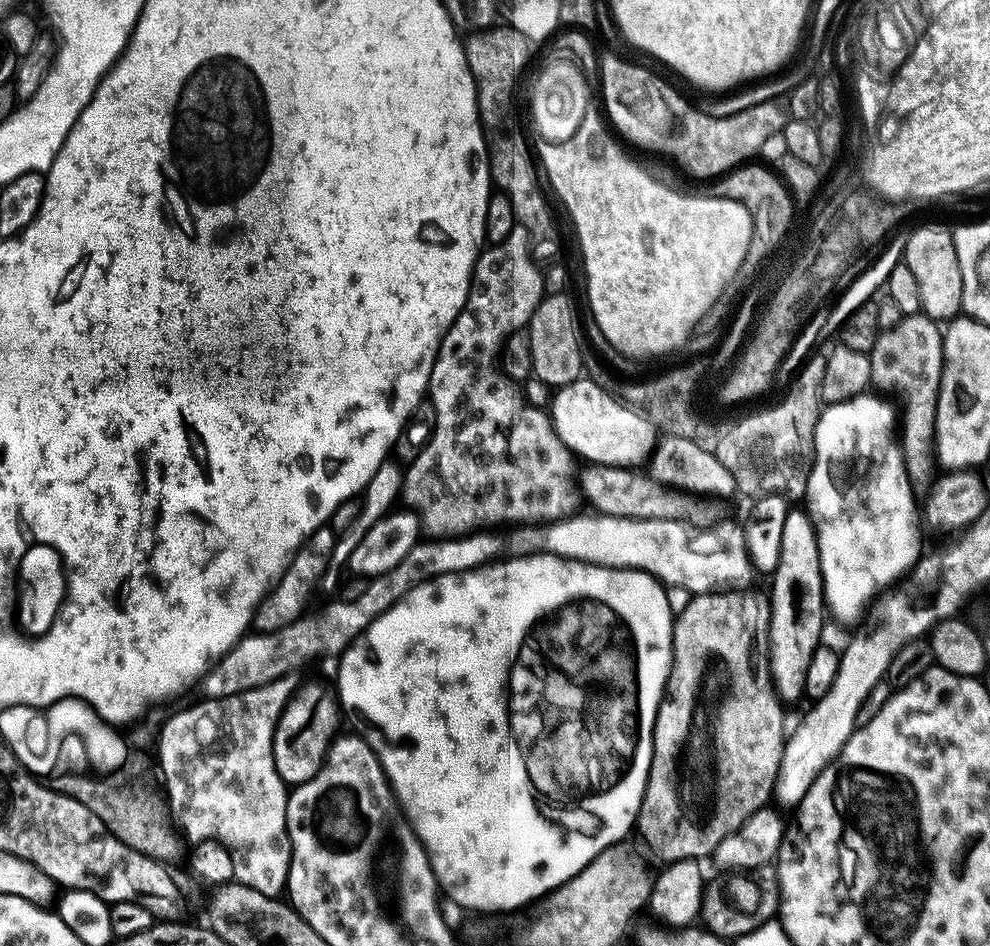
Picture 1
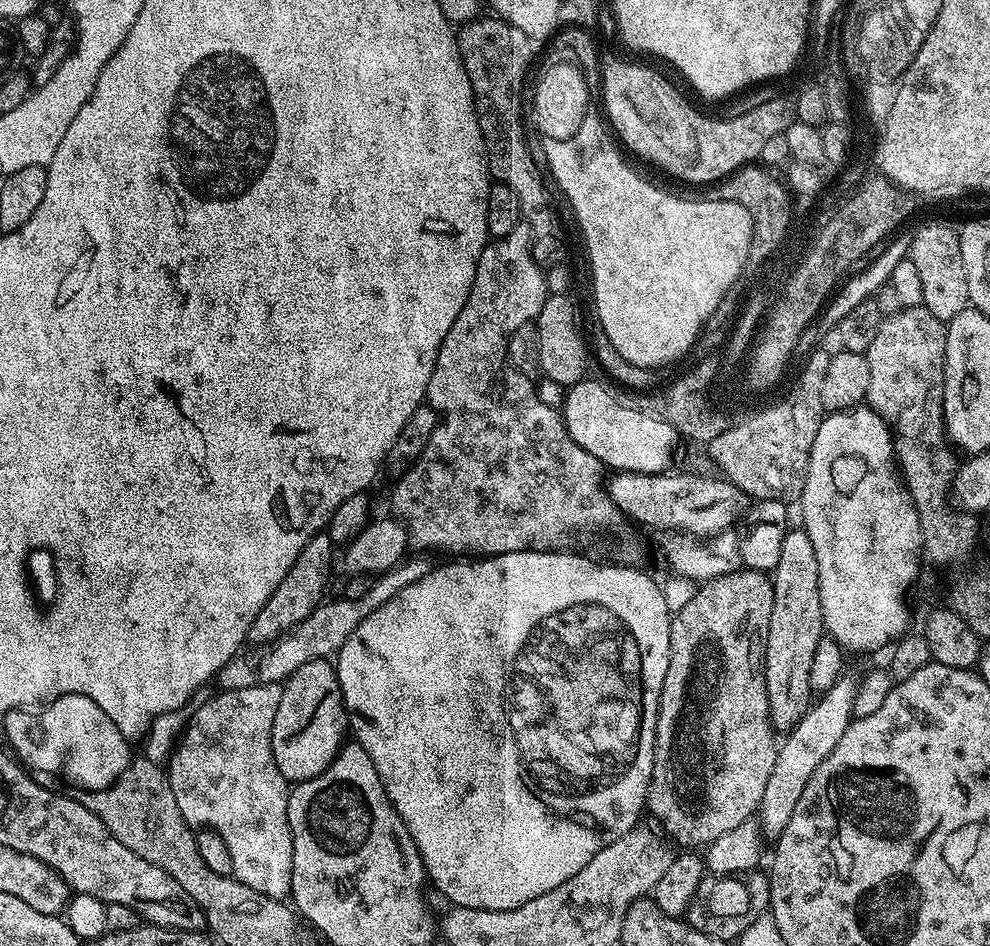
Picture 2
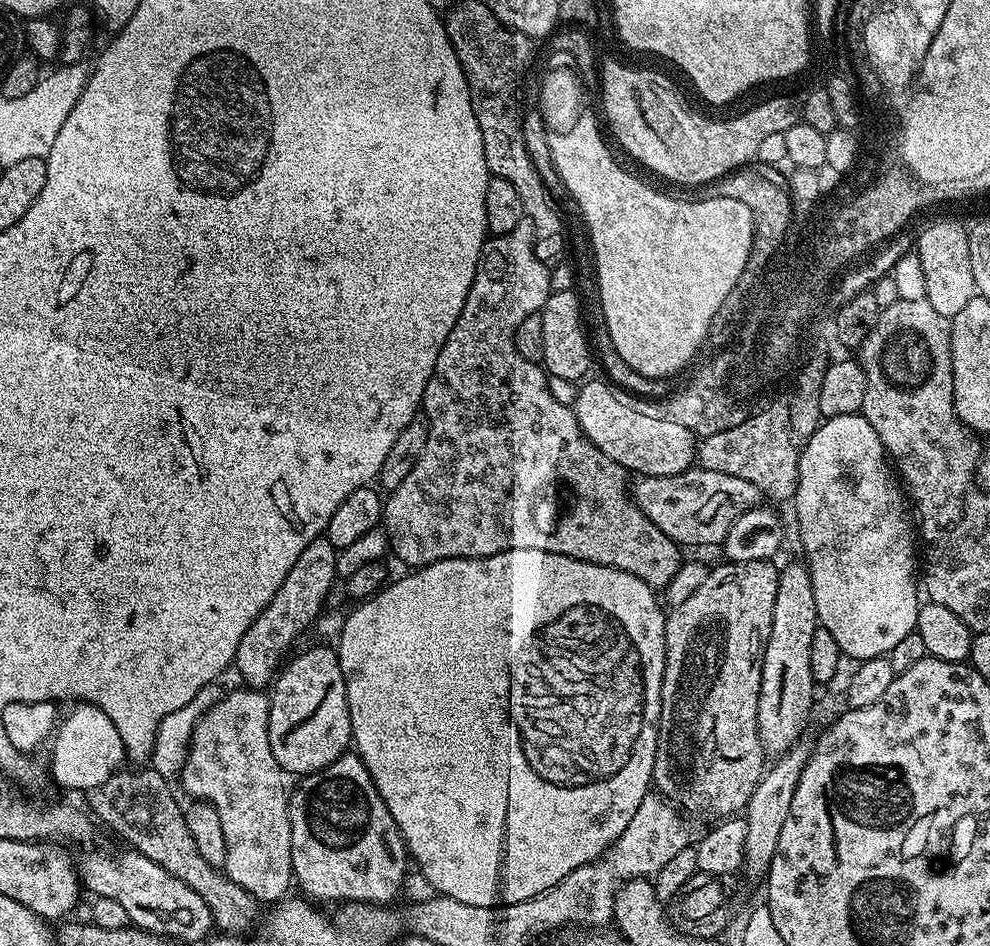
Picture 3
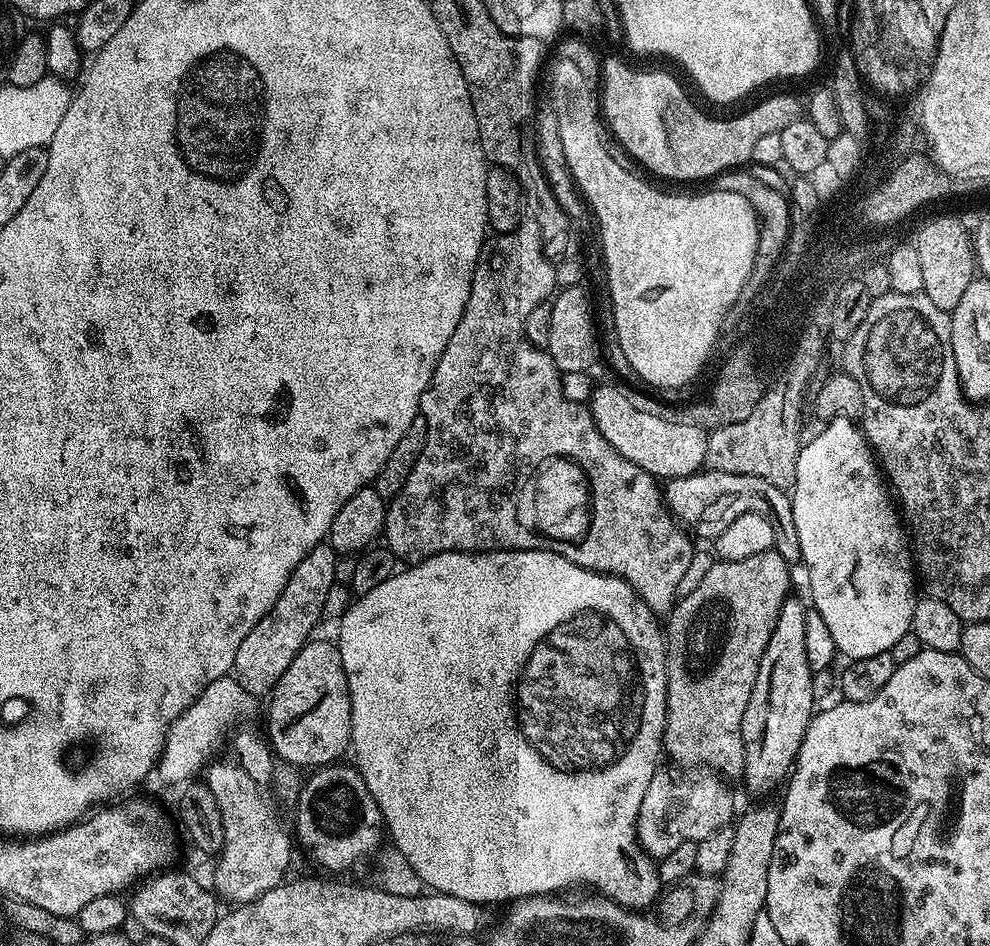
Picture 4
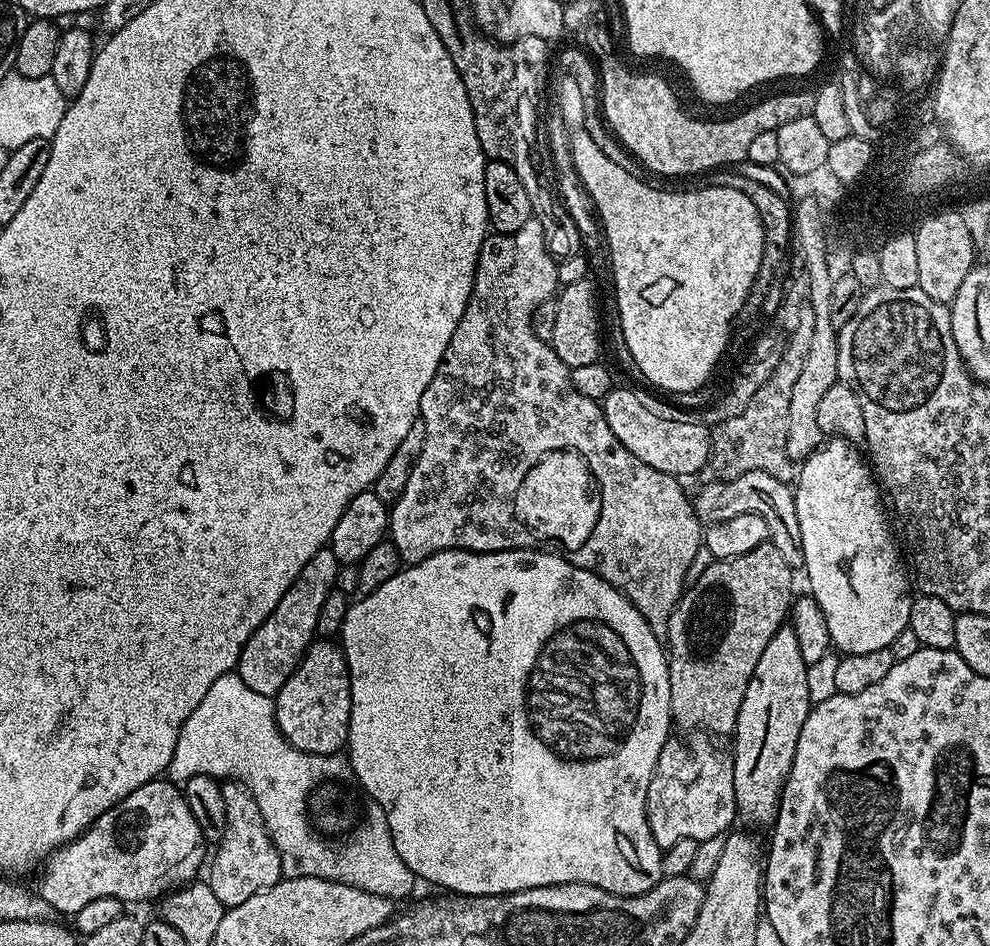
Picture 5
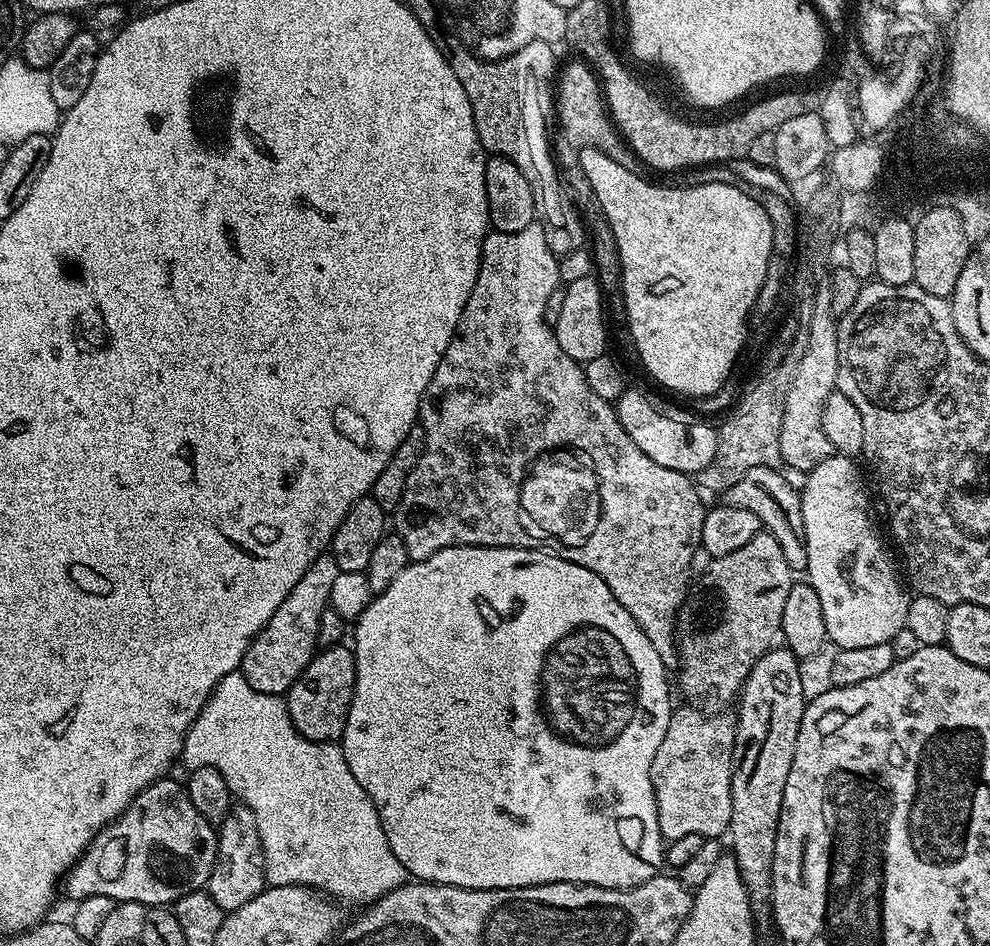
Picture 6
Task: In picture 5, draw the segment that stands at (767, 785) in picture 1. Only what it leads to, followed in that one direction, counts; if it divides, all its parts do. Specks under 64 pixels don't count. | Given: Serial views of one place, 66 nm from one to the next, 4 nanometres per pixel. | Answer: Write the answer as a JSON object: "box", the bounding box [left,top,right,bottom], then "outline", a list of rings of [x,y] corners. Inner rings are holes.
{"box":[666,542,794,734],"outline":[[[769,542],[754,546],[754,550],[746,554],[738,554],[738,558],[713,560],[698,582],[687,585],[670,614],[666,633],[670,706],[672,719],[679,727],[681,724],[684,728],[696,728],[692,730],[703,730],[708,734],[735,733],[738,710],[742,706],[742,698],[746,698],[746,686],[754,674],[754,666],[758,666],[758,658],[762,658],[762,650],[766,650],[770,638],[774,638],[777,630],[785,627],[789,619],[794,599],[792,576],[793,568],[786,558],[782,558],[778,546]]]}

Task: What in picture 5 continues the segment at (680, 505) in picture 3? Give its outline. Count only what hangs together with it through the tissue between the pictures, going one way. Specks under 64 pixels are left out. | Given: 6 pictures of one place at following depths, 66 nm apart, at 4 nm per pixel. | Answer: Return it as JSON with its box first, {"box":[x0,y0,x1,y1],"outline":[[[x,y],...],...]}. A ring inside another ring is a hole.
{"box":[694,470,803,570],"outline":[[[750,470],[750,474],[742,474],[742,478],[733,480],[713,480],[705,483],[705,488],[694,496],[696,516],[705,525],[724,522],[726,518],[738,518],[738,514],[749,512],[758,514],[758,518],[766,521],[768,539],[786,558],[793,570],[803,569],[802,534],[798,530],[798,510],[793,489],[787,483],[762,470]]]}

